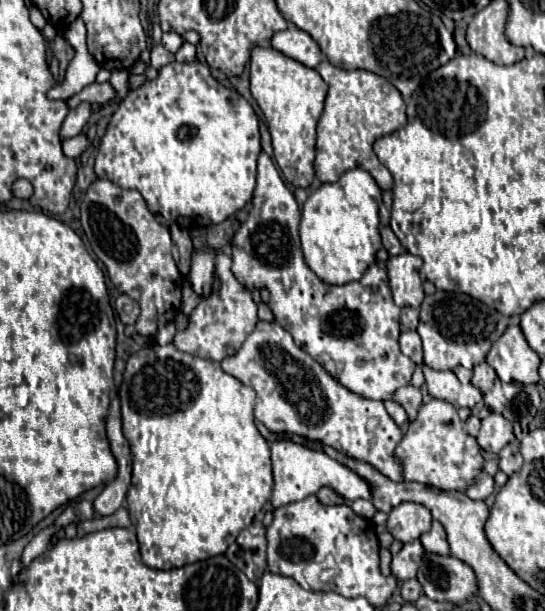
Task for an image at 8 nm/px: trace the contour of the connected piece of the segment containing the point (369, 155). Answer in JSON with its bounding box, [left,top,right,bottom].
[314,60,406,190]

